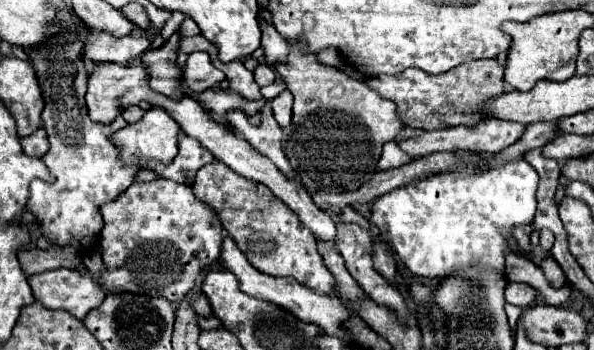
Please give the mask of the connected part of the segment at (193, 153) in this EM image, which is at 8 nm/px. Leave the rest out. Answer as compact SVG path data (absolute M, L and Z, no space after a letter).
M183 137L179 141L179 153L169 165L159 165L155 161L155 165L147 165L145 169L153 171L157 177L171 179L171 181L177 181L181 185L193 185L195 173L211 161L215 161L213 153L205 151L199 145L199 141L195 141L191 137Z

